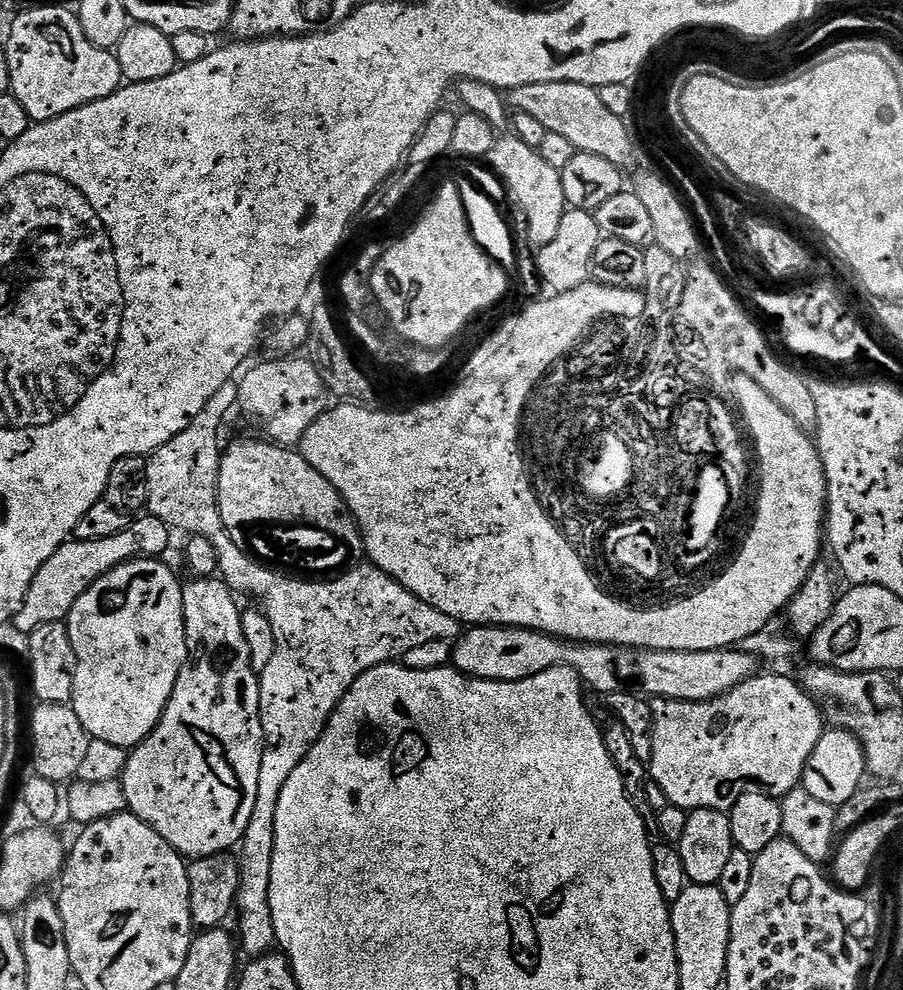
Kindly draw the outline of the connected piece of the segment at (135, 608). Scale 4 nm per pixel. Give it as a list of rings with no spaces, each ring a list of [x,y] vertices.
[[[137,558],[128,563],[110,570],[98,582],[94,582],[74,602],[70,610],[68,619],[68,633],[70,642],[74,646],[76,655],[76,669],[74,670],[74,690],[72,691],[71,707],[74,714],[78,714],[78,722],[86,729],[91,739],[101,739],[103,742],[110,742],[113,746],[118,746],[131,750],[140,745],[148,735],[158,726],[166,706],[170,702],[170,694],[174,694],[174,686],[178,682],[178,674],[182,674],[182,666],[188,660],[188,643],[186,642],[186,622],[184,621],[184,607],[182,606],[182,580],[179,580],[170,569],[164,565],[165,561],[160,558]]]

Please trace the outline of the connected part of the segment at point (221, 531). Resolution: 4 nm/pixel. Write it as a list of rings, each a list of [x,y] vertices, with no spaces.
[[[235,379],[227,380],[221,388],[214,390],[214,398],[206,402],[206,410],[202,410],[182,430],[182,434],[174,434],[166,446],[162,446],[146,460],[146,498],[147,511],[154,518],[167,524],[169,529],[176,528],[188,536],[201,536],[214,546],[218,554],[218,572],[226,581],[233,593],[249,592],[257,596],[267,613],[270,626],[273,627],[274,654],[266,665],[266,670],[259,673],[260,677],[260,717],[264,731],[264,753],[262,754],[262,770],[258,770],[258,798],[254,798],[254,814],[250,814],[250,826],[246,826],[246,834],[238,845],[240,862],[240,885],[236,895],[235,915],[240,915],[239,949],[245,957],[255,958],[269,955],[277,947],[274,934],[274,918],[270,914],[270,866],[274,862],[274,822],[278,814],[278,798],[282,794],[282,786],[286,786],[286,778],[294,774],[298,762],[310,754],[314,742],[324,733],[329,718],[342,702],[342,698],[354,686],[354,682],[366,670],[379,664],[399,661],[413,646],[422,646],[425,642],[435,640],[457,641],[462,635],[462,626],[448,614],[434,610],[434,606],[426,606],[410,590],[406,590],[394,578],[390,578],[382,570],[367,562],[355,568],[353,572],[345,572],[336,580],[294,580],[271,572],[266,566],[258,566],[230,538],[226,526],[220,521],[218,510],[218,470],[222,455],[220,444],[220,423],[231,408],[237,407],[240,399],[240,386]]]

